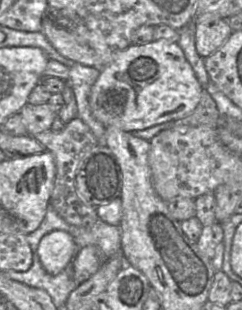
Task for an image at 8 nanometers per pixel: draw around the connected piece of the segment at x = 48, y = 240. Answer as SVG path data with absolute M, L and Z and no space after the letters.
M53 230L42 237L37 253L46 272L56 275L72 262L76 244L68 232Z

